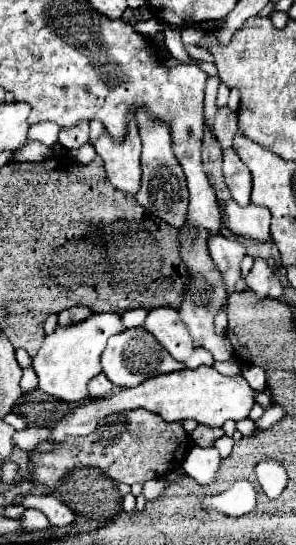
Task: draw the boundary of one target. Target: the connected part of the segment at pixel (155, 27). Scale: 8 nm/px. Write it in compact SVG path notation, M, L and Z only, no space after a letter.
M152 18L148 22L142 22L142 24L136 24L136 30L146 36L146 38L154 38L158 32L164 30L164 22L160 22L158 18Z

